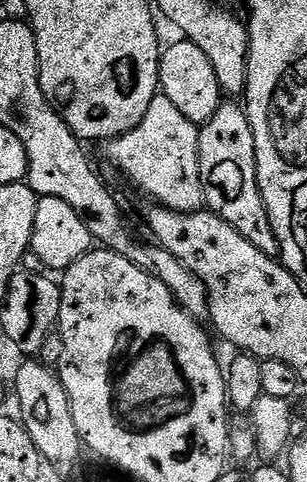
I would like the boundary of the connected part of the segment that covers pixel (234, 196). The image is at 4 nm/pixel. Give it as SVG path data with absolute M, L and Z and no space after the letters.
M234 100L223 101L210 122L201 123L198 132L198 159L202 197L211 214L219 214L232 224L244 240L256 244L260 252L278 254L276 232L270 223L262 193L258 187L256 172L256 140L252 136L252 124L241 105Z

